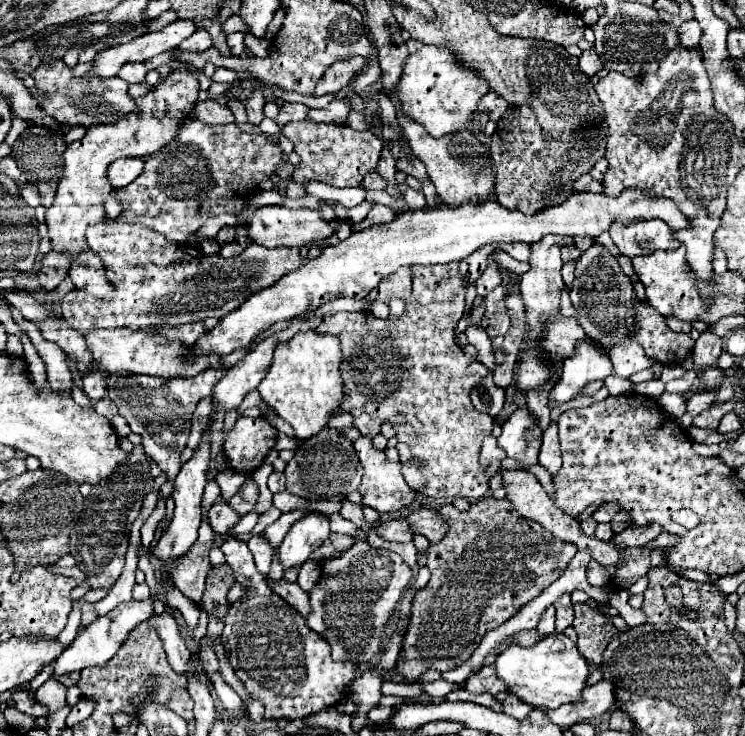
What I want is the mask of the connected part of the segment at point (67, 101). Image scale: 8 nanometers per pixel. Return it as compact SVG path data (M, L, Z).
M59 58L47 64L39 64L33 72L31 78L35 80L35 90L45 94L41 106L47 114L53 118L59 118L63 124L71 126L93 126L95 122L107 122L111 116L119 114L129 114L135 108L133 98L127 94L127 82L121 78L97 78L93 72L87 72L83 76L73 76L71 68Z

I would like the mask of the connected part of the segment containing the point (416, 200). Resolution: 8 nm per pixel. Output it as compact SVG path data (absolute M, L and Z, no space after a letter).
M407 188L407 190L405 190L405 194L403 194L403 198L405 198L405 202L409 204L409 208L411 208L411 210L415 210L415 208L425 208L425 206L427 206L425 196L423 196L423 192L421 192L421 190Z

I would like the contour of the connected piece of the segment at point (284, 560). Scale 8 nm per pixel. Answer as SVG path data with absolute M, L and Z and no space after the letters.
M307 514L299 522L295 522L281 546L277 548L283 570L307 562L309 556L329 538L329 534L329 520L321 514Z

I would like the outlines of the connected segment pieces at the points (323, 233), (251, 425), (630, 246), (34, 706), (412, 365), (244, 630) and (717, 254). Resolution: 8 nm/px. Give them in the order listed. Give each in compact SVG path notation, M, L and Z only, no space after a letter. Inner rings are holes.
M265 206L255 210L249 220L245 222L247 236L251 242L261 244L265 248L277 248L277 246L305 246L305 244L321 244L323 240L329 240L339 222L325 222L319 218L319 212L315 210L289 210L285 206Z
M241 416L235 426L227 432L223 452L227 464L235 472L253 472L261 466L263 458L273 450L277 430L261 418Z
M663 220L635 222L631 226L613 226L609 234L615 246L629 258L649 256L657 250L675 250L681 246Z
M21 690L21 692L15 692L13 694L13 700L15 700L15 708L33 716L33 718L39 718L39 716L47 716L47 706L43 706L41 702L37 702L35 698L29 698L27 690Z
M451 262L445 266L411 266L411 272L413 272L411 298L407 298L405 312L399 318L379 320L371 312L335 312L323 318L317 332L331 334L341 340L343 368L349 372L345 380L347 392L343 398L343 410L355 418L357 430L363 436L373 438L381 432L383 422L389 422L391 426L395 426L399 442L409 444L413 454L411 462L425 462L423 468L417 468L417 464L405 464L403 466L405 482L417 492L431 498L461 496L477 500L487 494L489 480L501 470L501 462L493 462L487 466L479 462L483 438L493 432L493 418L475 410L469 400L471 388L481 378L485 378L489 370L477 360L467 358L453 336L453 330L465 310L465 280L459 272L459 262ZM365 368L377 368L377 376L371 376L367 380L367 376L363 376L367 374ZM357 378L363 378L363 384L359 384Z
M229 536L221 544L221 550L235 580L237 576L243 576L243 588L245 592L251 592L231 604L225 616L221 644L249 698L259 700L265 706L265 720L297 720L343 702L351 694L351 684L357 678L357 664L349 660L331 660L331 646L327 640L313 632L307 622L291 610L291 606L285 602L269 602L269 598L275 598L277 594L271 586L267 586L265 576L255 568L253 554L245 542Z
M715 247L712 264L714 272L717 275L723 275L726 271L728 271L726 256L718 247Z

